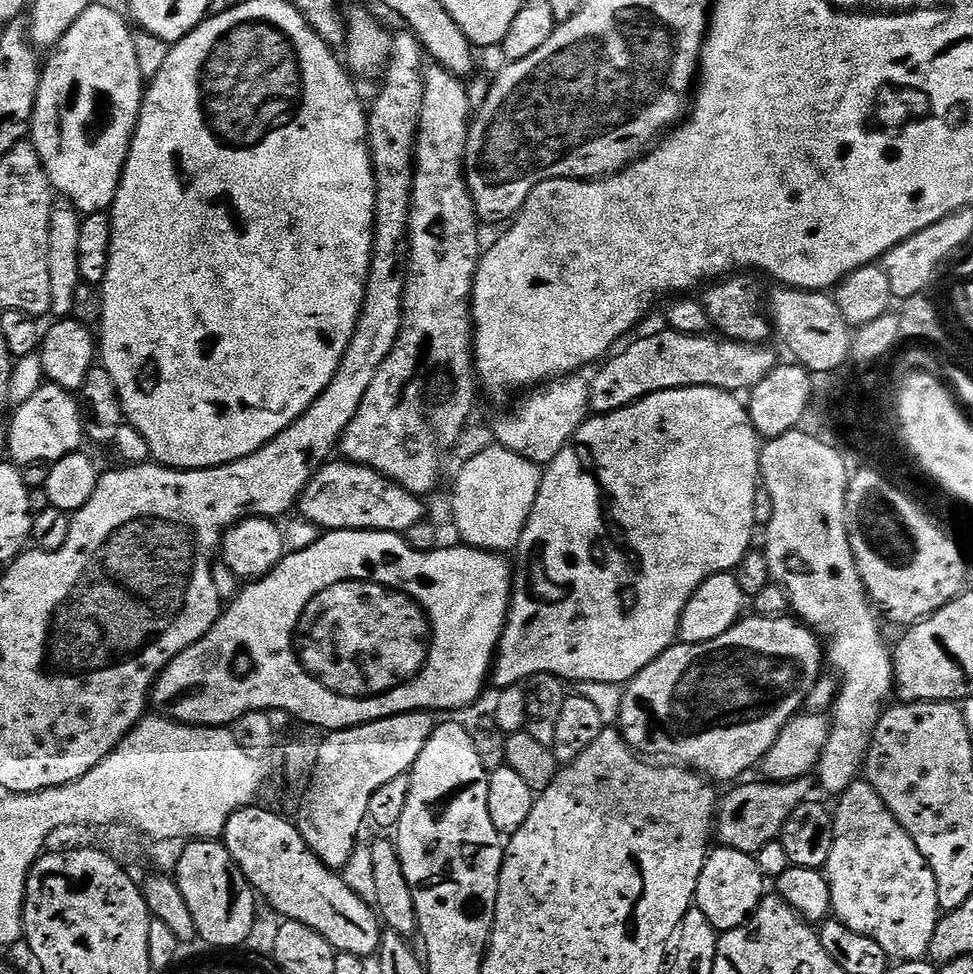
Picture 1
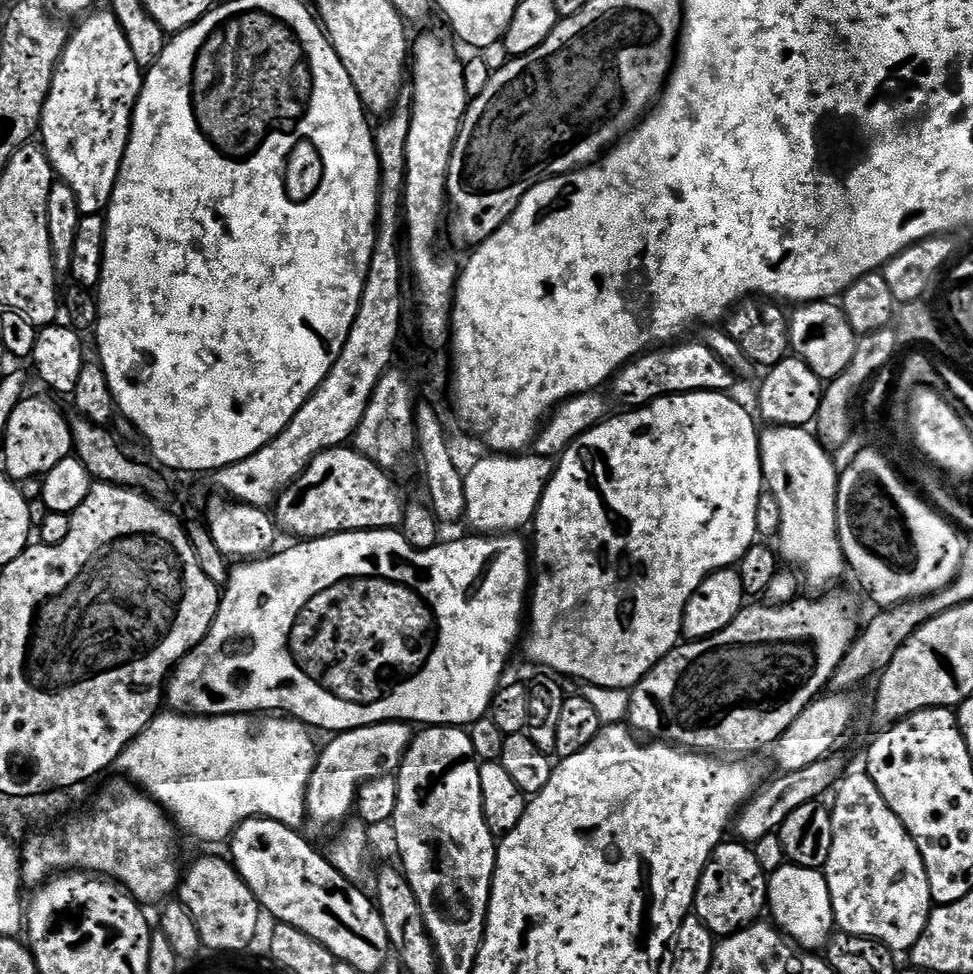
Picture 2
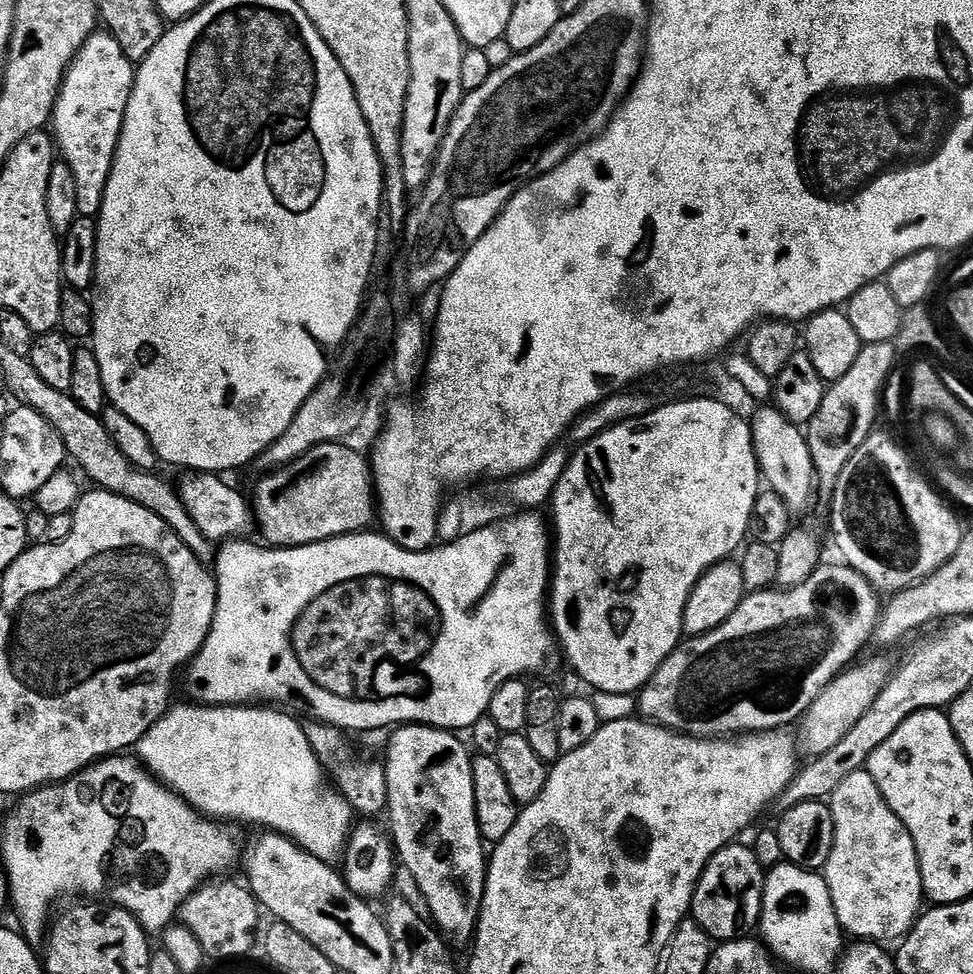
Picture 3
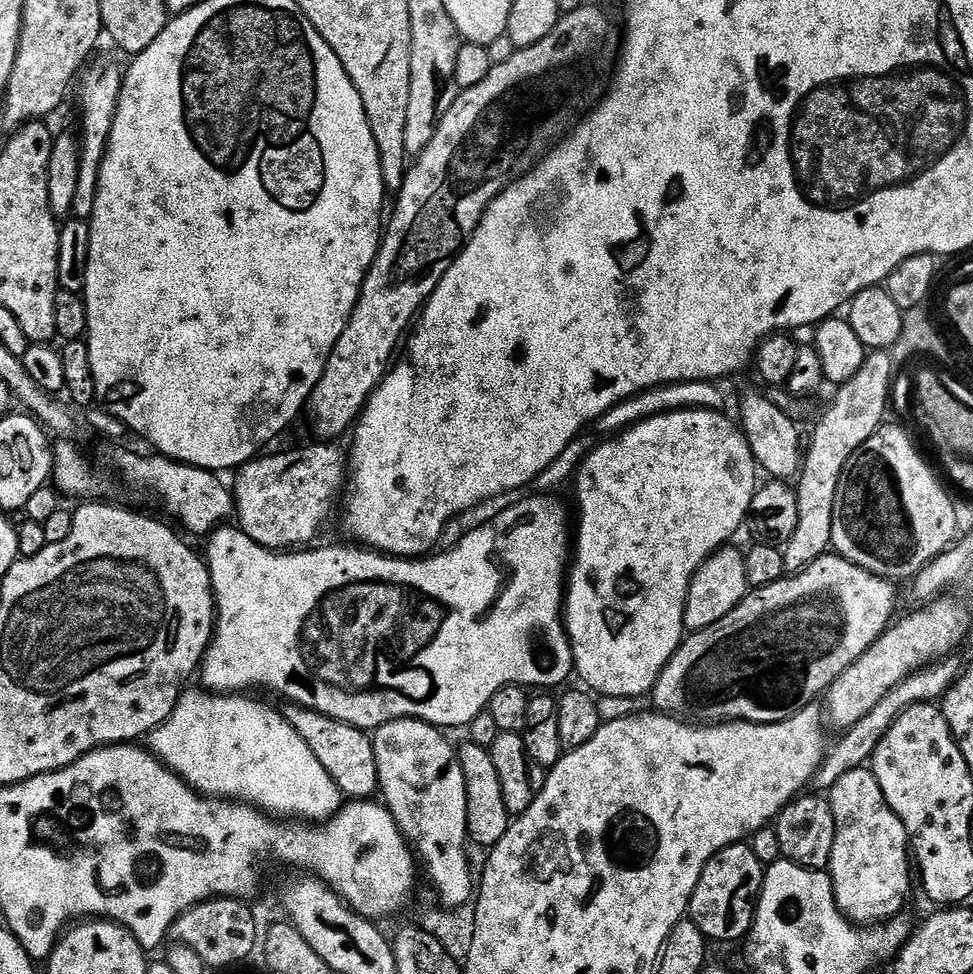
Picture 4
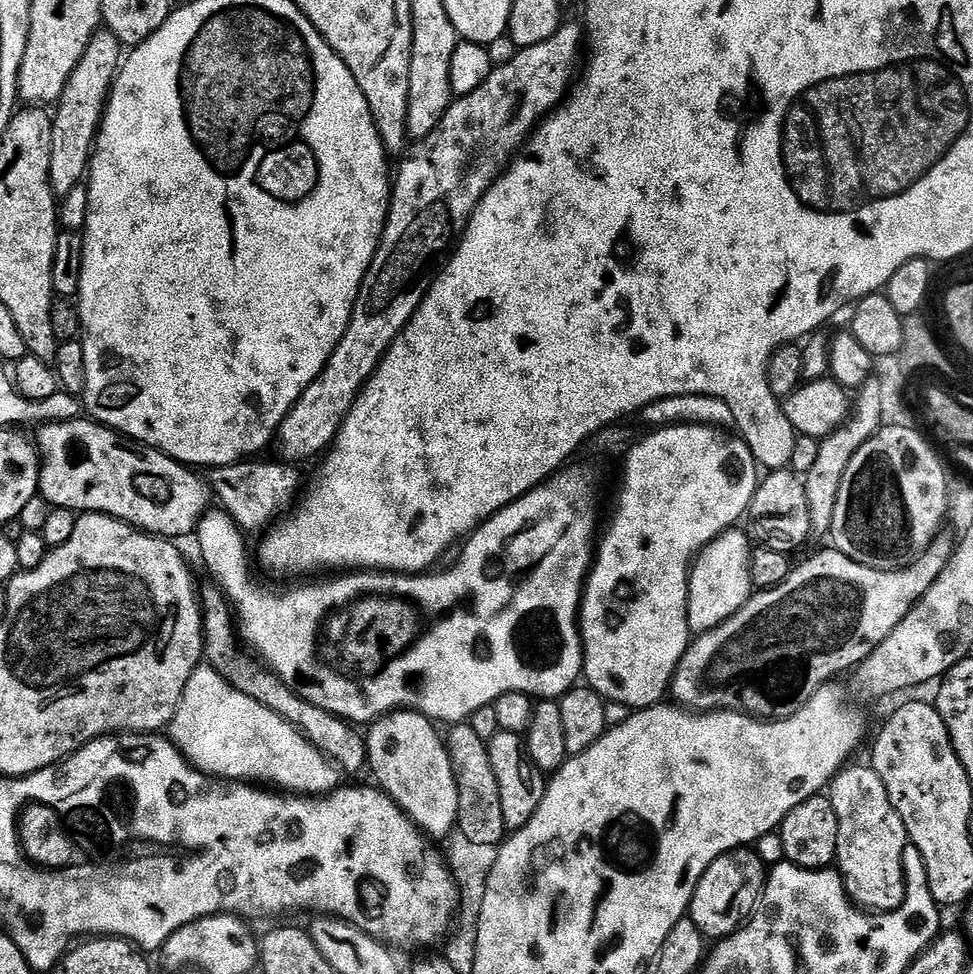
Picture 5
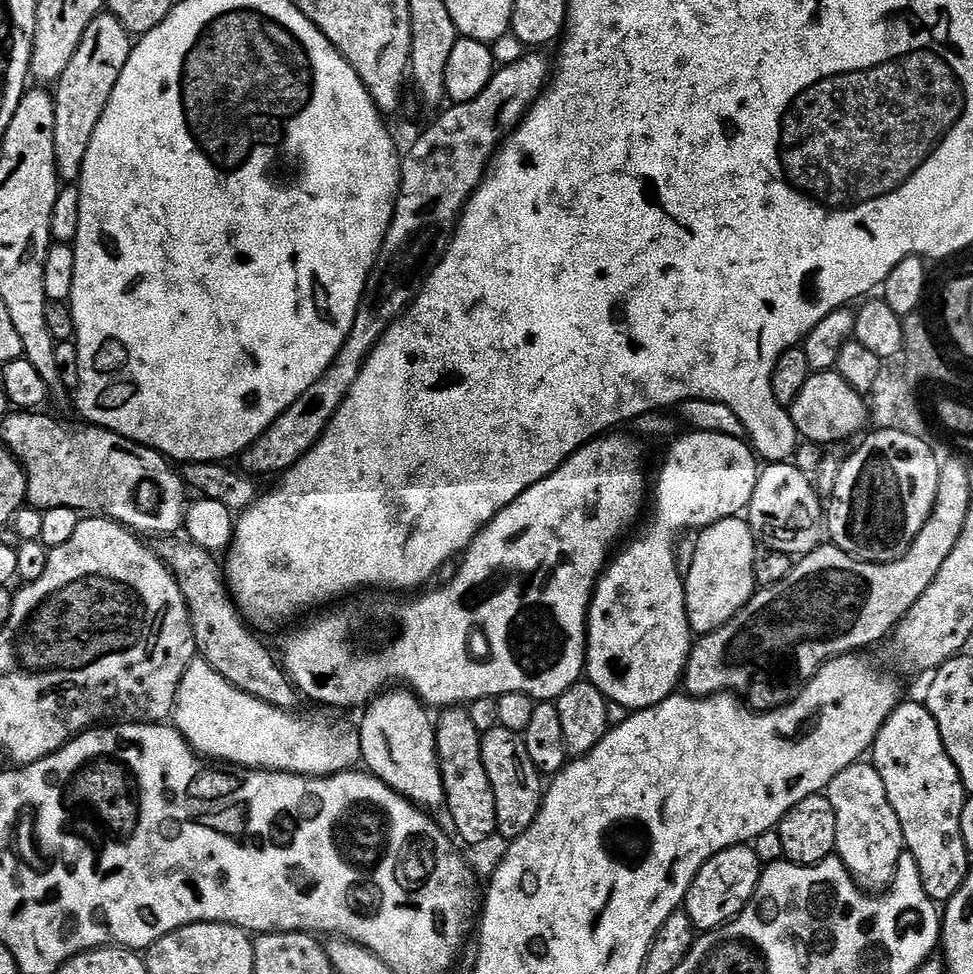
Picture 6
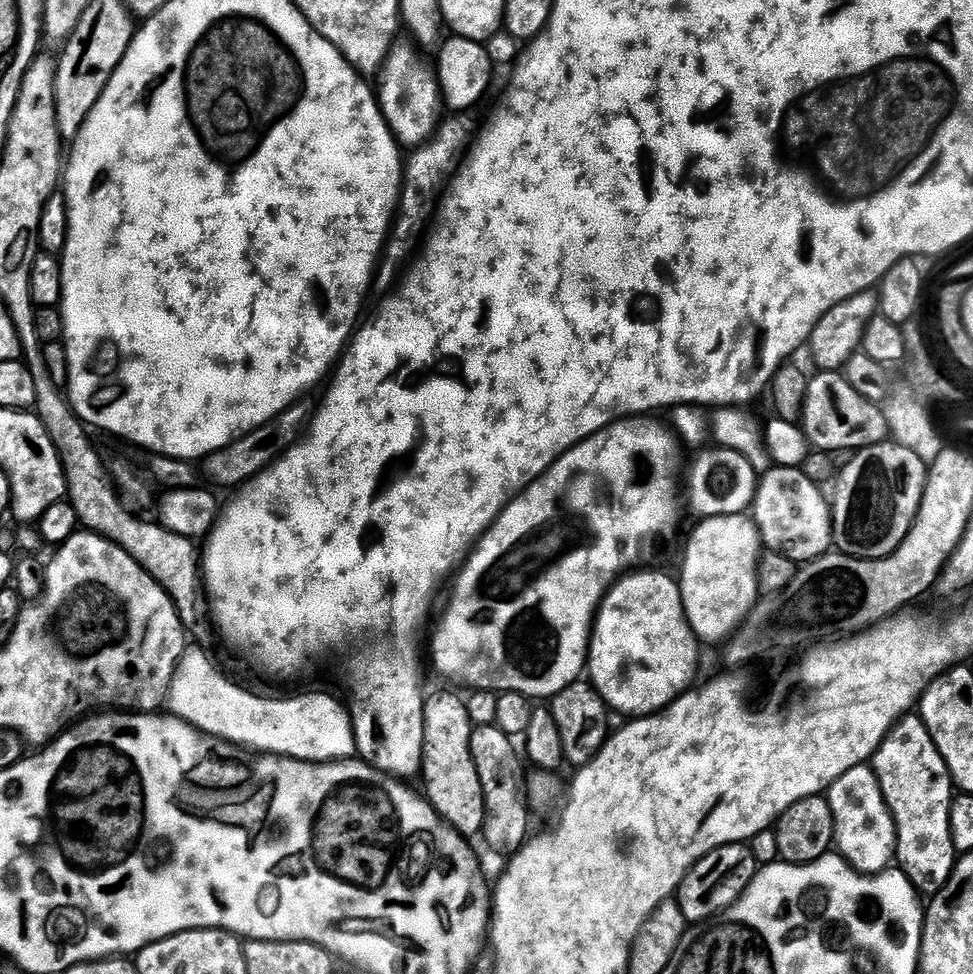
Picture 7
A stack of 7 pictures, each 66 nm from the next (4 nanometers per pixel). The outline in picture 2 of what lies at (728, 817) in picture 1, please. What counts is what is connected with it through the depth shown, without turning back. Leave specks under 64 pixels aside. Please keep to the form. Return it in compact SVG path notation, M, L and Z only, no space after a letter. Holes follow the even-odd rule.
M839 754L825 756L824 759L814 762L814 766L806 766L806 770L794 770L777 775L777 780L772 780L768 785L761 787L759 791L753 795L752 799L740 809L734 820L734 832L736 832L741 841L749 846L755 846L762 838L779 833L782 822L786 822L786 818L790 818L790 814L794 814L794 810L798 810L798 806L806 806L814 804L825 799L824 795L831 793L836 785L840 783L845 775L844 760Z

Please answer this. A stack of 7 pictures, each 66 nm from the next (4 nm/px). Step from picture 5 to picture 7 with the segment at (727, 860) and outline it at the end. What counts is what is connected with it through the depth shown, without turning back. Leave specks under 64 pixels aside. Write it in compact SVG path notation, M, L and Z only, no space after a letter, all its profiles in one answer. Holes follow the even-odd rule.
M747 843L727 844L703 856L680 883L678 903L685 921L707 922L725 912L750 886L758 871L751 847Z

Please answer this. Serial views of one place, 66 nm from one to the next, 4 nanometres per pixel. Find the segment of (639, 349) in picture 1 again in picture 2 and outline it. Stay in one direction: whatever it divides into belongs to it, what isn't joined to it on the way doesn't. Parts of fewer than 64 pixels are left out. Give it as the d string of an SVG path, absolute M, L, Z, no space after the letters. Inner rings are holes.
M680 342L649 349L626 364L613 377L615 394L628 408L643 407L659 397L697 391L731 391L736 376L716 353L702 343Z

